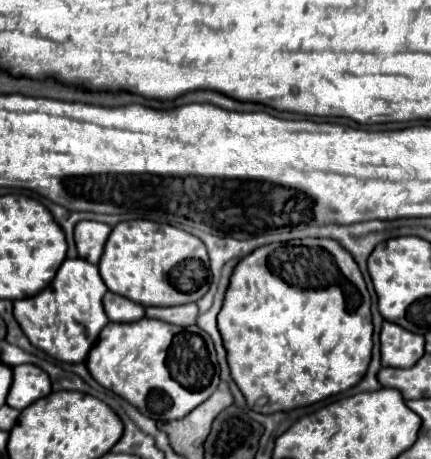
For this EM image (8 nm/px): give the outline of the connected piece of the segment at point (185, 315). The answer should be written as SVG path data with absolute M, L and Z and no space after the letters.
M184 304L184 306L170 306L170 308L146 308L146 318L164 320L168 324L178 326L192 326L196 324L198 306L196 304Z

